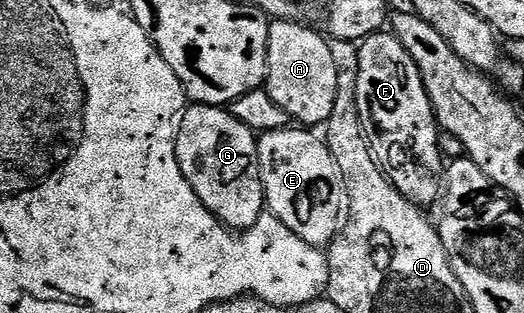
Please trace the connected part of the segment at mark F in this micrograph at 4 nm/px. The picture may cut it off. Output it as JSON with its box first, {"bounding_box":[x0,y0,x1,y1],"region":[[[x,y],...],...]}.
{"bounding_box":[356,32,441,196],"region":[[[391,32],[372,34],[359,43],[360,63],[356,66],[356,103],[363,122],[364,132],[371,144],[372,154],[375,155],[380,169],[400,191],[409,196],[415,195],[416,173],[428,162],[441,161],[439,148],[441,129],[432,110],[432,101],[424,87],[422,76],[406,48]]]}

